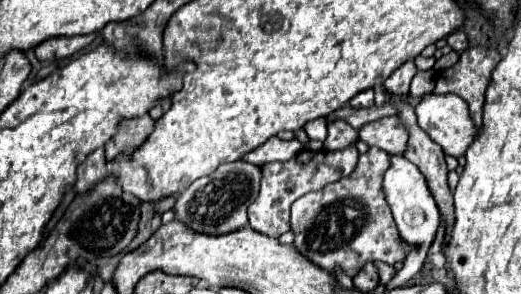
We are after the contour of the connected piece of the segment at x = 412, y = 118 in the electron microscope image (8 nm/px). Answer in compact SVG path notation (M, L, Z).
M386 91L386 95L388 95L390 103L394 103L394 105L398 107L398 117L402 119L402 125L404 125L406 131L408 131L408 145L406 145L404 157L406 157L408 161L412 161L414 165L418 165L418 169L424 173L424 177L426 177L426 181L428 181L428 187L430 187L430 191L432 191L432 195L434 195L434 199L436 199L436 203L438 203L438 209L440 209L442 217L444 217L444 221L446 221L446 231L450 231L452 221L454 221L454 207L452 207L452 191L450 191L450 187L448 187L448 183L446 183L446 173L448 173L448 169L446 169L446 161L444 161L444 151L440 149L438 143L434 143L434 141L428 137L428 133L424 133L424 131L418 127L414 107L408 103L408 95L390 95L388 91Z

